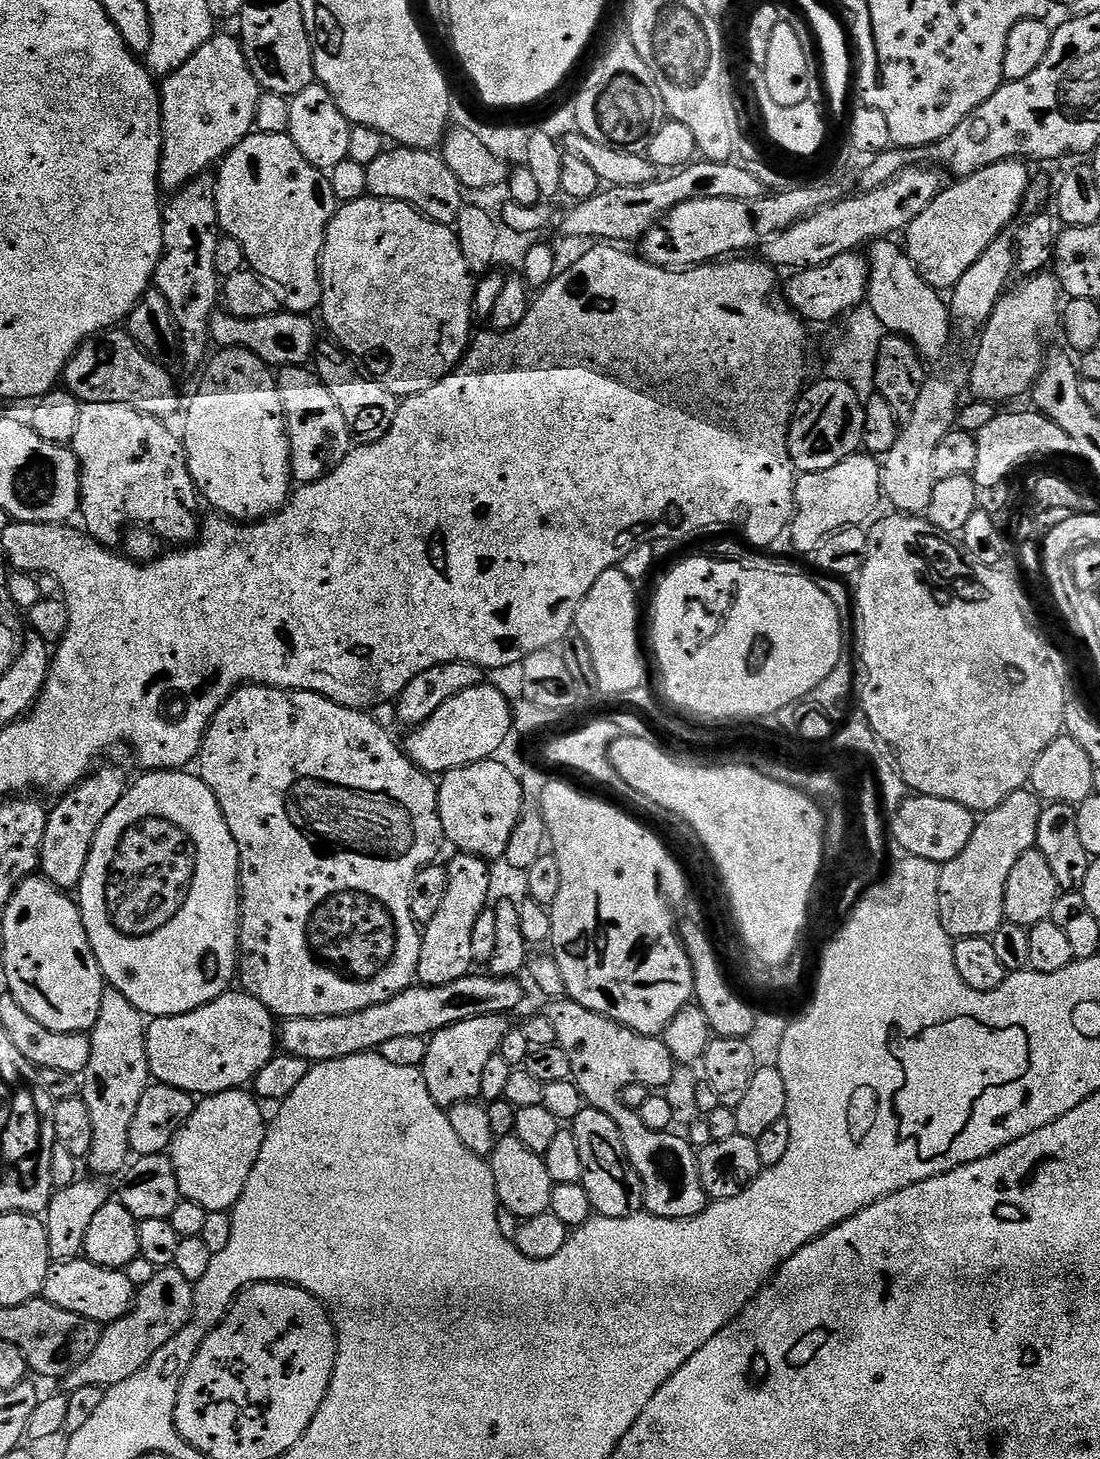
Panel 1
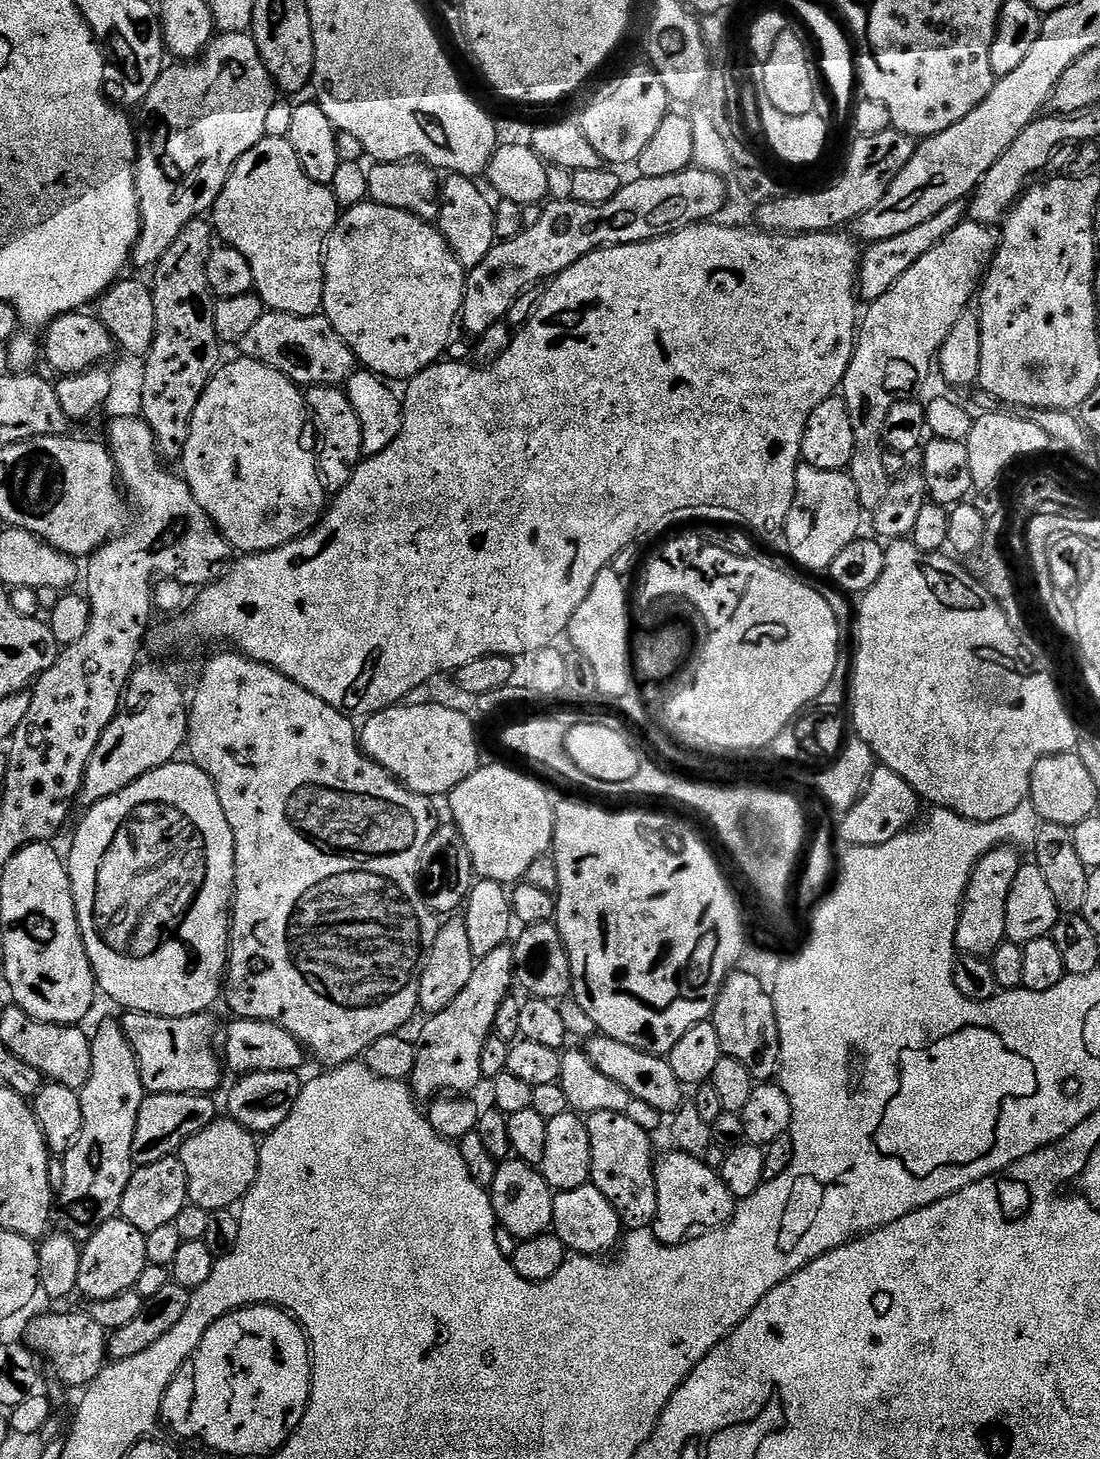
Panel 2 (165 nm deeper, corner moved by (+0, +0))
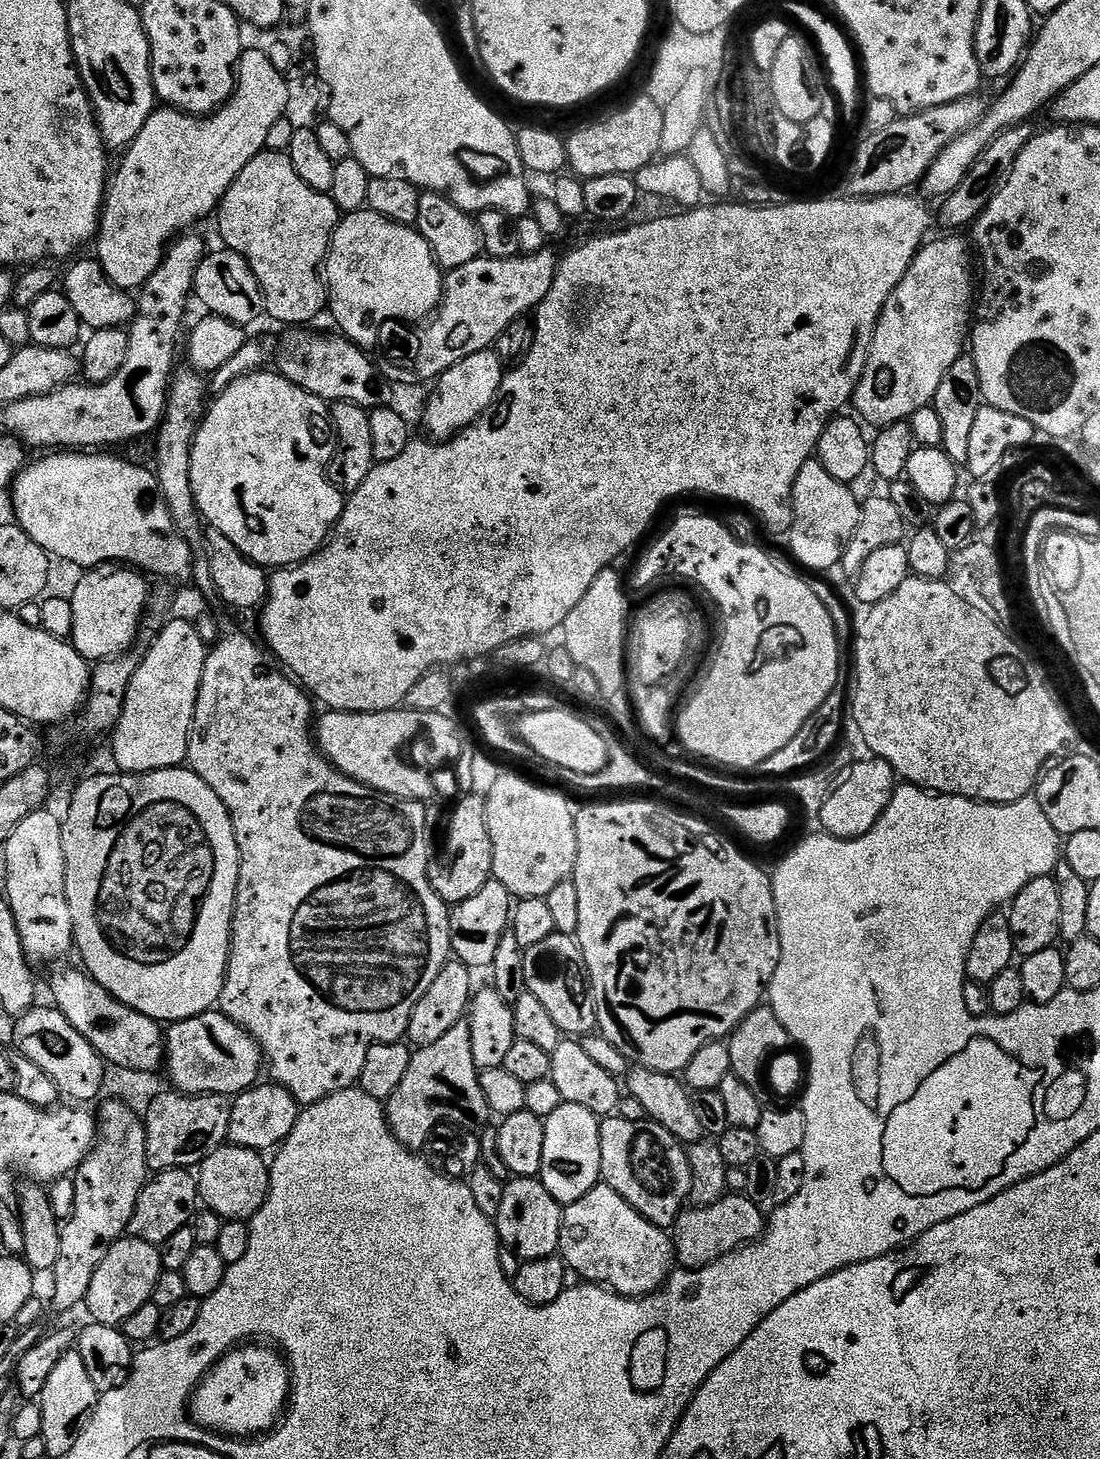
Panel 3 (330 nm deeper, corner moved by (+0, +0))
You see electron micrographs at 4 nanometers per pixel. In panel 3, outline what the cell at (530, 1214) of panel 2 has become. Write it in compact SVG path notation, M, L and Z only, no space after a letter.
M517 1176L504 1185L502 1207L494 1218L496 1235L503 1247L510 1249L521 1262L557 1255L560 1227L564 1217L562 1205L546 1190L538 1178Z

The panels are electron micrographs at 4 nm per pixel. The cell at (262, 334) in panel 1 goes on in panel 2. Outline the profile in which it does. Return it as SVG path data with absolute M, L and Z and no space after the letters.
M265 311L264 316L258 318L258 323L246 333L246 338L240 340L238 351L241 357L262 362L301 386L340 386L358 368L356 355L323 314L295 316L285 312Z

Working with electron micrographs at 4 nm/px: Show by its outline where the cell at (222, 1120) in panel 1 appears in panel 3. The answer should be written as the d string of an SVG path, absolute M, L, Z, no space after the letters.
M233 1143L215 1148L198 1165L198 1196L203 1207L209 1208L225 1221L247 1221L255 1216L268 1196L270 1164L260 1156L263 1155L257 1149L239 1148Z

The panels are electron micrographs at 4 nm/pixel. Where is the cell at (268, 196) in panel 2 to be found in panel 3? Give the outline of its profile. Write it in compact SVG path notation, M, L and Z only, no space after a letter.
M265 150L244 167L238 178L234 178L220 200L219 216L223 247L229 252L237 252L250 266L254 278L258 278L267 319L288 324L284 326L311 325L311 320L328 308L328 285L322 279L322 269L328 258L328 248L332 245L332 235L342 219L331 195L314 190L314 186L306 186L287 154Z

